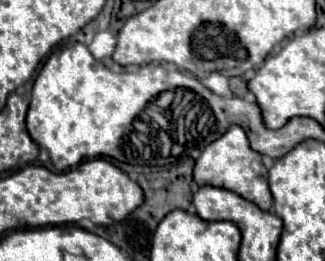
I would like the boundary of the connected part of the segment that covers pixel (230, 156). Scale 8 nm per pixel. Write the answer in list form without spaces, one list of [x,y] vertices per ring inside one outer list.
[[[234,125],[230,127],[220,139],[210,143],[202,155],[196,159],[194,165],[194,181],[198,187],[210,185],[210,187],[222,187],[228,191],[238,193],[240,197],[248,199],[250,203],[258,205],[262,211],[272,209],[272,193],[268,187],[268,169],[262,165],[262,157],[250,149],[248,137],[242,127]]]

